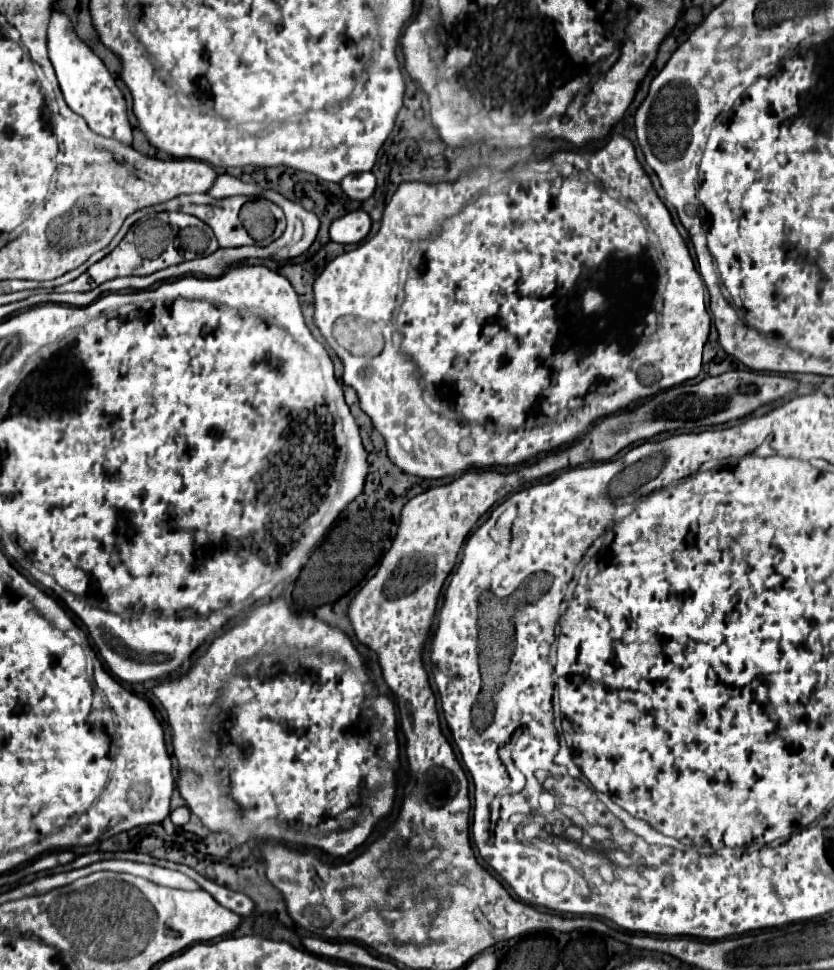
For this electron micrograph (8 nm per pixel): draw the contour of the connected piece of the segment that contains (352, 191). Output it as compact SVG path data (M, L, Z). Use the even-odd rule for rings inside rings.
M364 172L364 174L350 174L348 178L344 178L340 182L342 190L346 192L348 198L352 200L368 200L376 188L376 178L372 172Z

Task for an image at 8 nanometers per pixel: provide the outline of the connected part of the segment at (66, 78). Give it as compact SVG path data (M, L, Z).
M52 10L50 20L48 20L46 40L48 40L48 56L56 70L60 90L64 94L66 104L78 116L82 116L86 120L88 128L94 134L112 138L112 140L118 140L118 142L130 146L132 144L132 128L128 122L128 106L126 106L124 94L116 86L116 80L104 66L104 62L80 40L70 18L64 12Z

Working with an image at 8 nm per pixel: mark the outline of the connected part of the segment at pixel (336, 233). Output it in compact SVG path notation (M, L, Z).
M364 210L348 212L342 218L336 218L330 226L330 240L338 244L358 244L370 232L370 216Z

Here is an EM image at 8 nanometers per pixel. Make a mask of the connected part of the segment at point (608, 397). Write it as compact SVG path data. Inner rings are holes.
M610 134L610 136L608 136L608 140L606 140L606 144L604 144L604 146L602 146L602 148L595 148L595 149L589 149L589 148L587 148L587 149L583 149L583 150L575 150L575 149L571 149L571 150L567 150L567 151L565 151L565 152L564 152L564 151L557 151L557 152L554 152L554 153L552 153L552 154L551 154L551 155L550 155L550 156L549 156L549 157L548 157L548 158L546 158L546 159L543 159L543 160L537 160L537 159L534 159L534 158L533 158L533 159L531 159L531 160L530 160L530 161L528 161L528 162L527 162L527 163L525 163L525 164L522 164L522 165L519 165L519 164L517 164L517 165L515 165L515 166L514 166L514 167L513 167L513 168L512 168L512 169L510 169L510 170L508 170L508 171L505 171L505 172L499 172L499 171L496 171L496 170L494 170L494 168L492 168L492 166L478 166L478 168L474 168L474 170L470 170L470 172L466 172L466 174L462 174L462 176L460 176L460 178L458 178L458 180L456 180L456 182L442 182L442 184L426 184L426 182L402 182L402 184L400 184L400 186L398 186L398 190L396 190L396 192L395 192L395 194L394 194L394 195L393 195L393 196L392 196L392 198L391 198L391 199L390 199L390 201L389 201L389 202L388 202L388 203L387 203L387 205L386 205L386 207L385 207L385 209L384 209L384 216L382 216L382 224L380 224L380 230L378 230L378 234L376 234L376 236L374 236L374 238L370 238L370 240L368 240L368 242L366 242L366 244L364 244L364 246L358 246L358 248L356 248L356 250L350 250L350 252L344 252L344 254L340 254L340 256L336 256L336 258L334 258L334 260L330 260L330 262L328 262L328 264L326 264L326 266L324 266L324 270L322 270L322 272L320 272L320 274L318 274L318 276L316 276L316 280L314 280L314 324L316 324L316 326L318 326L318 330L320 330L320 332L322 332L322 336L324 336L324 338L325 338L325 340L326 340L326 342L328 342L328 344L330 344L330 346L332 346L332 350L334 350L334 352L335 352L335 353L336 353L336 355L337 355L337 356L338 356L338 358L339 358L339 359L340 359L340 360L341 360L341 362L342 362L342 364L343 364L343 368L344 368L344 372L343 372L343 375L342 375L342 381L343 381L343 383L344 383L344 384L348 384L348 386L352 386L352 388L354 388L354 390L356 390L356 394L358 394L358 402L360 402L360 408L362 408L362 410L364 410L364 412L366 412L366 414L368 414L368 416L370 416L370 420L372 420L372 424L374 424L374 428L376 428L376 430L378 430L378 432L380 432L380 434L382 434L382 436L384 436L384 442L386 442L386 452L388 452L388 458L390 458L390 460L392 460L392 462L394 462L394 464L396 464L396 466L398 466L398 468L400 468L400 470L402 470L402 472L406 472L406 474L412 474L412 476L418 476L418 478L430 478L430 480L438 480L438 478L450 478L450 476L458 476L458 474L462 474L462 472L468 472L468 470L486 470L486 468L492 468L492 466L516 466L516 464L522 464L522 462L526 462L526 460L530 460L530 458L536 458L536 456L538 456L538 454L542 454L542 452L552 452L552 450L556 450L556 448L560 448L560 446L564 446L564 444L570 444L570 442L574 442L574 440L576 440L576 438L578 438L578 436L580 436L580 434L582 434L582 433L584 433L584 432L585 432L585 431L587 431L587 430L588 430L588 429L589 429L589 427L590 427L590 426L592 426L592 425L593 425L593 424L594 424L594 423L595 423L595 421L596 421L596 420L598 420L598 418L604 418L604 416L608 416L608 414L614 414L614 412L618 412L618 410L622 410L622 408L626 408L626 406L628 406L628 404L632 404L632 402L636 402L636 400L644 400L644 398L650 398L650 396L654 396L654 394L656 394L656 392L660 392L660 390L662 390L662 388L672 388L672 386L678 386L678 384L682 384L682 382L686 382L686 380L692 380L692 378L696 378L696 376L698 376L698 374L700 374L700 370L702 370L702 365L703 365L703 360L702 360L702 353L703 353L703 349L704 349L704 346L705 346L705 344L706 344L706 342L707 342L707 340L708 340L708 332L710 332L710 327L711 327L711 317L710 317L710 314L708 314L708 310L706 310L706 288L704 288L704 282L702 282L702 278L700 278L700 274L698 274L698 272L696 272L696 268L695 268L695 266L694 266L694 262L692 262L692 258L690 258L690 252L688 252L688 246L686 246L686 242L684 242L684 238L682 238L682 236L680 236L680 232L678 232L678 228L676 228L676 226L674 226L674 222L672 222L672 216L671 216L671 214L670 214L670 212L669 212L669 210L666 210L666 206L664 206L664 204L662 204L662 200L660 200L660 196L658 196L658 194L656 194L656 190L654 190L654 186L652 186L652 180L650 180L650 176L648 176L648 172L646 172L646 170L644 170L644 168L642 168L642 166L640 166L640 162L639 162L639 161L638 161L638 159L637 159L637 158L636 158L636 152L635 152L635 148L634 148L634 146L632 146L632 142L630 142L630 140L628 140L628 138L624 138L624 136L620 136L620 134ZM646 252L649 252L649 255L647 255L647 256L648 256L648 260L649 260L649 259L650 259L650 257L651 257L651 255L652 255L652 256L660 256L660 267L659 267L659 268L660 268L660 269L661 269L661 271L660 271L660 270L659 270L659 274L661 274L661 275L660 275L660 276L661 276L661 278L660 278L660 276L659 276L659 274L658 274L658 272L657 272L657 270L656 270L656 269L655 269L655 266L654 266L654 265L653 265L653 264L652 264L652 263L650 263L650 266L652 266L652 270L654 270L654 274L656 274L656 280L657 280L657 284L659 284L659 283L658 283L658 277L659 277L659 282L660 282L660 281L661 281L661 282L660 282L660 283L661 283L661 284L660 284L660 286L661 286L661 287L660 287L660 288L661 288L661 290L660 290L660 289L657 289L657 302L658 302L658 301L659 301L659 309L657 309L657 310L656 310L656 312L657 312L657 313L660 313L660 314L661 314L661 320L660 320L660 324L658 324L658 326L656 326L656 330L654 330L654 334L652 334L652 336L650 336L650 334L648 334L648 312L652 312L652 302L654 302L654 300L652 300L652 292L646 292L646 290L644 290L644 288L646 288L646 274L642 274L642 272L644 272L644 264L642 264L642 262L632 262L632 260L646 260L646 258L645 258L645 256L646 256L646 254L647 254L647 253L646 253ZM586 290L596 290L596 292L600 292L600 294L602 294L602 296L604 296L604 300L606 300L606 310L604 310L604 312L594 312L594 314L586 314L586 312L584 312L584 310L582 310L582 294L584 294L584 292L586 292ZM602 318L610 318L610 326L608 326L608 328L606 328L606 326L604 326L604 324L602 324Z

